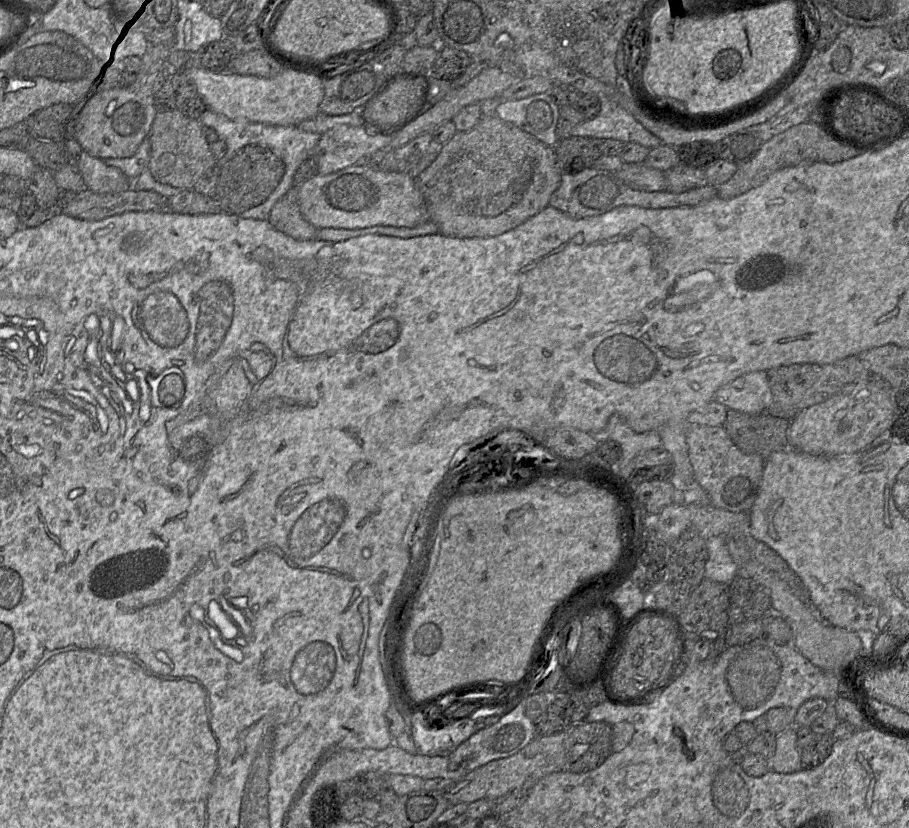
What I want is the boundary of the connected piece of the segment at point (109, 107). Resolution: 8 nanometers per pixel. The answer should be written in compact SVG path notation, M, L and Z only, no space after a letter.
M151 45L141 57L140 72L131 85L113 88L104 93L88 94L75 116L75 137L83 151L102 160L128 158L136 153L149 135L158 113L153 84L159 72L168 69L168 57L171 50L172 48L168 46Z

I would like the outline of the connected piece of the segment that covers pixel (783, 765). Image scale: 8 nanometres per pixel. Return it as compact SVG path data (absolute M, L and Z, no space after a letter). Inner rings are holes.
M789 727L776 734L774 755L767 760L769 769L778 773L792 773L802 769L801 751L797 746L796 727Z

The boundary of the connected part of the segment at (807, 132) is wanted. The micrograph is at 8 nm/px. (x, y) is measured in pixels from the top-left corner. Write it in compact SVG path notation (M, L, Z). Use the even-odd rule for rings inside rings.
M811 121L792 126L788 130L763 142L758 153L749 161L739 164L735 174L725 183L717 187L718 197L732 199L760 186L773 172L806 162L836 163L863 154L862 151L837 142L826 125Z

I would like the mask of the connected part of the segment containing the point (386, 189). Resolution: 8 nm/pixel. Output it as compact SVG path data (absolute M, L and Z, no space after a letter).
M350 166L337 172L316 174L297 187L303 217L316 229L361 229L371 226L415 227L430 221L416 179L405 173Z

